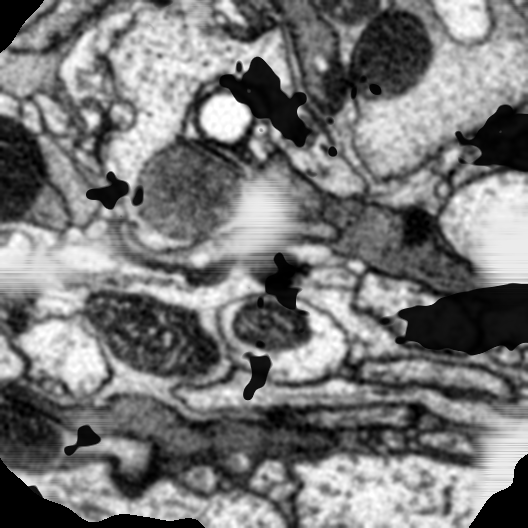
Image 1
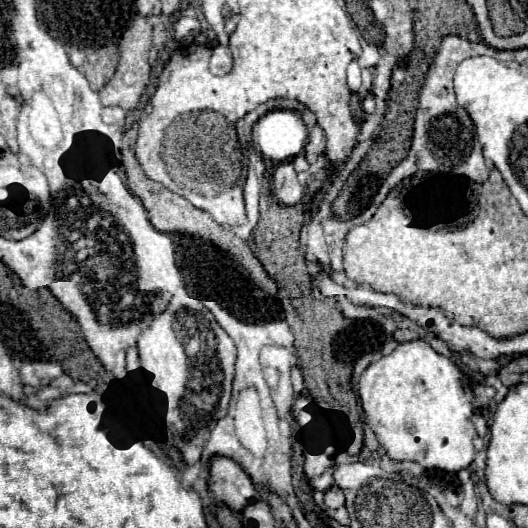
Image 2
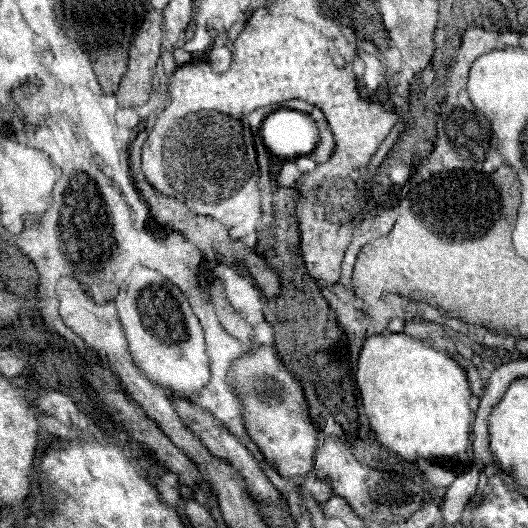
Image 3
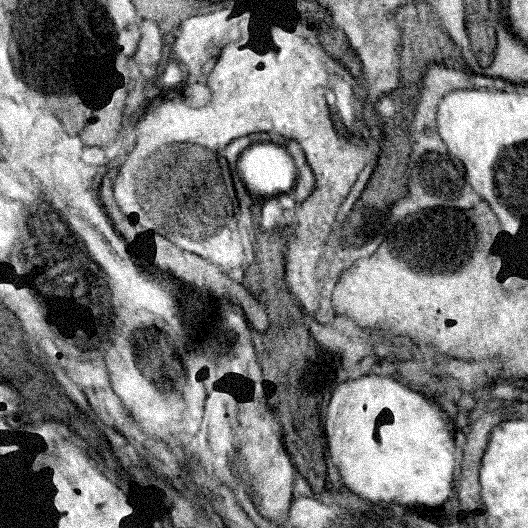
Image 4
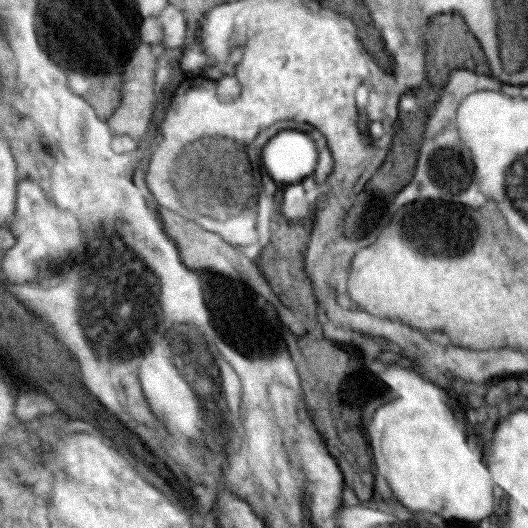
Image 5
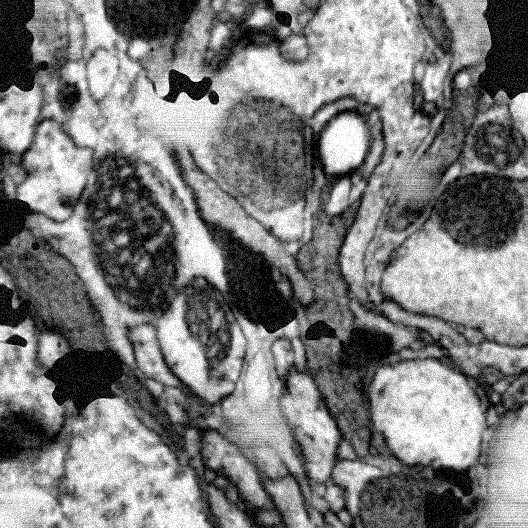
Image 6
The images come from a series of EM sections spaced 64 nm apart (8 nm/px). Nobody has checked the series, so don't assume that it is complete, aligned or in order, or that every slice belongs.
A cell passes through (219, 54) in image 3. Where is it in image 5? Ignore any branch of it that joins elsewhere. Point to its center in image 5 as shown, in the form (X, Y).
(229, 88)

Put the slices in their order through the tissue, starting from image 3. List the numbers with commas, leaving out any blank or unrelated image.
3, 1, 4, 6, 5, 2

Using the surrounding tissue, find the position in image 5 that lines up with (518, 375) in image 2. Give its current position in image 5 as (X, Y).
(506, 400)

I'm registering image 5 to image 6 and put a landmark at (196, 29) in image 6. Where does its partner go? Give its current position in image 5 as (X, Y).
(139, 71)

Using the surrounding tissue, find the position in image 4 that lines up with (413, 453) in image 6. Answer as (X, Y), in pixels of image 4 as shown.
(375, 486)

